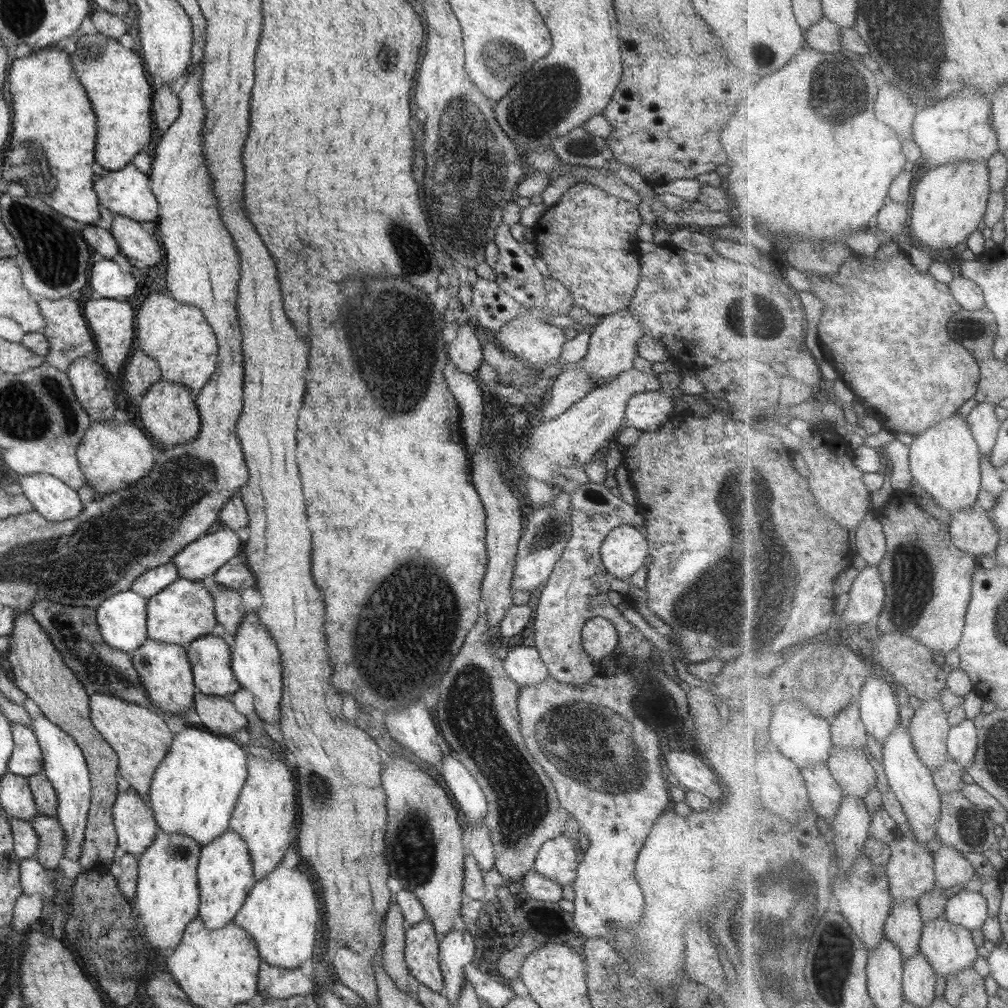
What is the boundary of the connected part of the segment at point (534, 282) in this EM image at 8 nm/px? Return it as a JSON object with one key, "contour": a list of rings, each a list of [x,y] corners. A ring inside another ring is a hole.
{"contour":[[[503,222],[496,228],[495,240],[493,242],[499,248],[498,262],[492,266],[494,276],[496,277],[494,282],[524,307],[542,307],[542,303],[546,301],[548,290],[546,290],[544,285],[542,274],[535,266],[534,257],[536,256],[531,255],[523,244],[520,244],[512,237],[511,227]]]}

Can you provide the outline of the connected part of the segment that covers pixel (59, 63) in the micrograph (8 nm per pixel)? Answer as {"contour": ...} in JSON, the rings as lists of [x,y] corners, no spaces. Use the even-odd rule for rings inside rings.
{"contour":[[[55,45],[15,59],[8,72],[8,90],[12,98],[12,130],[4,146],[4,178],[21,184],[30,196],[38,196],[59,214],[86,224],[80,232],[83,240],[92,251],[113,260],[120,247],[108,230],[96,224],[102,207],[92,186],[97,178],[92,171],[96,115],[74,72],[71,55]]]}

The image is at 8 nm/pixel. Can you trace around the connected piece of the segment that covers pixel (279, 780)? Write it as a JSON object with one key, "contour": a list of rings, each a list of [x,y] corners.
{"contour":[[[248,752],[247,770],[246,783],[240,791],[229,829],[244,839],[252,859],[254,877],[260,880],[276,869],[276,865],[284,858],[284,852],[294,845],[299,822],[299,813],[296,810],[296,779],[292,779],[294,767],[290,767],[285,757],[276,752],[272,752],[271,762],[256,758]]]}

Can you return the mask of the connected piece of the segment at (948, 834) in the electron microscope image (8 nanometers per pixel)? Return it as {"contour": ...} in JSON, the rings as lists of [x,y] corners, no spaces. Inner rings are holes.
{"contour":[[[964,790],[944,793],[943,806],[944,812],[939,821],[940,843],[958,847],[967,854],[971,852],[983,853],[986,850],[1002,852],[1002,846],[1000,846],[998,834],[996,834],[996,822],[988,815],[988,811],[984,811],[982,807],[972,802]]]}

